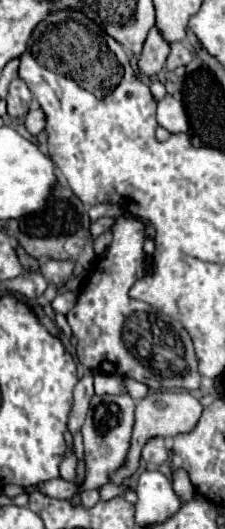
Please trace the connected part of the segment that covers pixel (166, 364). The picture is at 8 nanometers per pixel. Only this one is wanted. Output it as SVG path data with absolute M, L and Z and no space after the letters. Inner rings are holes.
M120 216L112 224L114 240L108 252L92 268L76 306L66 314L76 336L78 360L94 372L120 374L144 382L150 390L200 388L200 372L190 334L184 326L146 302L128 296L130 286L144 272L144 224L138 218Z

